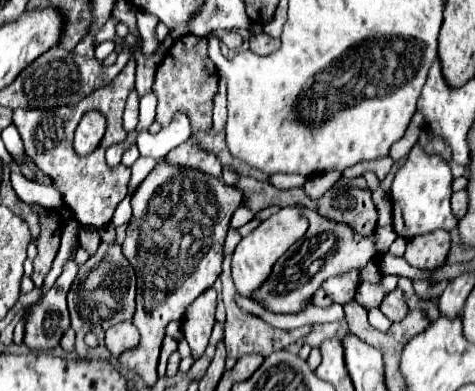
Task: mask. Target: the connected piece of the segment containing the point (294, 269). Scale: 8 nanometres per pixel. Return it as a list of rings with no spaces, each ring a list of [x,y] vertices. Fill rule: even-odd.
[[[303,208],[303,214],[309,220],[307,234],[301,240],[297,240],[285,252],[285,256],[279,258],[269,280],[263,284],[259,294],[255,294],[255,300],[261,302],[271,312],[281,312],[281,314],[301,312],[305,308],[305,302],[319,290],[319,286],[327,278],[339,276],[353,268],[365,268],[371,260],[383,256],[393,244],[393,240],[397,238],[393,226],[383,226],[383,228],[377,226],[371,238],[363,238],[361,234],[355,234],[355,230],[351,230],[347,224],[331,222],[309,208]],[[323,234],[325,234],[325,242],[323,242]]]

